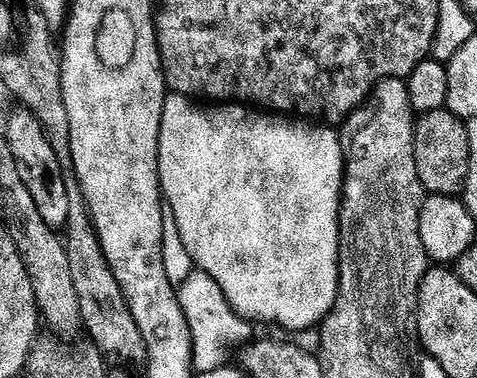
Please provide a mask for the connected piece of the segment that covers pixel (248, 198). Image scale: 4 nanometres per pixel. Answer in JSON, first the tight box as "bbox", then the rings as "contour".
{"bbox":[157,93,346,333],"contour":[[[169,93],[169,94],[166,94],[166,97],[165,97],[165,104],[164,104],[164,105],[163,105],[163,117],[162,117],[162,118],[161,118],[161,132],[160,132],[160,133],[159,133],[159,149],[158,149],[158,150],[157,150],[157,173],[158,173],[158,175],[160,175],[160,177],[161,177],[161,190],[162,190],[162,192],[163,192],[163,199],[164,199],[164,202],[165,202],[165,203],[166,203],[166,204],[167,204],[167,207],[168,207],[168,208],[169,208],[169,209],[170,209],[170,210],[172,210],[172,211],[173,211],[173,213],[174,213],[174,217],[175,217],[175,221],[176,221],[176,222],[177,222],[177,223],[178,223],[178,229],[179,229],[179,236],[181,236],[181,238],[182,238],[182,241],[183,241],[183,245],[185,245],[185,246],[186,246],[186,249],[187,249],[187,253],[189,253],[189,254],[190,254],[190,257],[191,257],[191,259],[192,259],[192,262],[193,262],[193,263],[194,263],[194,264],[196,264],[196,266],[197,266],[197,267],[198,267],[198,268],[200,268],[200,270],[202,270],[202,271],[206,271],[206,272],[207,272],[207,273],[208,273],[208,275],[209,275],[209,276],[211,276],[211,277],[212,277],[212,279],[214,279],[214,280],[215,280],[215,281],[216,281],[216,283],[217,283],[217,284],[218,284],[218,285],[219,285],[219,289],[223,289],[223,293],[224,293],[224,294],[225,294],[225,296],[226,296],[226,297],[227,297],[227,301],[228,301],[228,302],[229,302],[229,303],[230,303],[230,304],[231,304],[231,306],[232,306],[232,307],[233,307],[233,308],[235,308],[235,310],[236,310],[236,311],[237,311],[237,312],[239,312],[239,313],[240,313],[240,314],[241,314],[241,315],[244,315],[244,316],[245,316],[245,318],[246,318],[246,319],[248,319],[248,320],[250,320],[250,321],[256,321],[256,322],[257,322],[257,323],[258,323],[258,324],[260,324],[260,323],[259,323],[259,322],[261,322],[261,323],[278,323],[278,325],[279,325],[279,326],[281,326],[281,327],[286,327],[286,329],[285,329],[285,331],[286,331],[286,332],[289,332],[289,333],[290,333],[290,332],[297,332],[297,331],[306,331],[306,332],[308,332],[308,331],[309,331],[309,330],[310,330],[310,329],[312,329],[312,328],[311,328],[311,327],[313,327],[313,326],[314,326],[314,327],[313,327],[313,328],[316,328],[316,327],[317,327],[317,326],[318,326],[318,324],[320,324],[320,323],[321,323],[321,322],[322,322],[322,320],[324,320],[324,318],[325,318],[325,316],[326,316],[326,315],[328,315],[328,314],[329,314],[329,312],[330,312],[330,311],[332,311],[332,309],[333,309],[333,307],[334,307],[334,305],[335,305],[335,304],[336,304],[336,303],[337,303],[337,292],[338,292],[338,290],[339,290],[339,284],[340,284],[340,281],[341,281],[341,198],[342,198],[342,196],[343,196],[343,184],[344,184],[344,181],[345,181],[345,158],[346,158],[346,154],[345,154],[345,152],[344,152],[344,150],[343,150],[343,148],[342,148],[342,136],[341,136],[341,135],[340,135],[340,134],[338,134],[338,132],[337,132],[337,131],[336,131],[336,130],[334,130],[334,128],[333,128],[333,127],[332,127],[332,126],[329,126],[329,125],[314,125],[314,124],[313,124],[313,123],[312,123],[312,122],[309,122],[309,121],[298,121],[298,120],[297,120],[297,119],[296,119],[296,118],[293,118],[293,117],[291,117],[291,118],[288,118],[288,119],[287,119],[287,120],[285,120],[285,119],[284,119],[284,118],[281,118],[281,117],[278,117],[278,116],[277,116],[277,115],[276,115],[276,114],[273,114],[273,113],[262,113],[262,112],[261,112],[261,111],[260,111],[260,110],[257,110],[257,109],[250,109],[250,108],[248,108],[248,107],[246,107],[246,106],[244,106],[244,105],[221,105],[221,106],[218,106],[218,107],[217,107],[217,108],[216,108],[216,109],[213,109],[213,110],[217,110],[217,111],[208,111],[208,109],[207,109],[207,108],[205,108],[205,107],[208,107],[208,106],[205,106],[205,105],[202,105],[202,104],[201,104],[201,103],[200,103],[200,102],[197,102],[197,101],[194,101],[194,100],[193,100],[193,99],[192,99],[192,98],[190,98],[190,96],[187,96],[187,95],[178,95],[178,94],[176,94],[176,93]]]}

